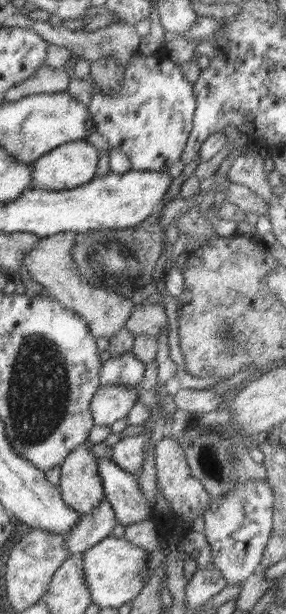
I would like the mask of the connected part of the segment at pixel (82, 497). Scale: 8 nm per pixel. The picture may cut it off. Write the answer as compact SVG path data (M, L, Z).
M90 442L79 444L60 465L59 489L62 500L81 517L105 498L98 462L90 450Z

